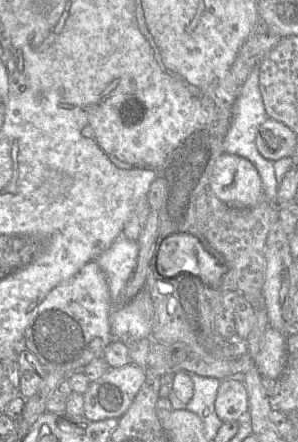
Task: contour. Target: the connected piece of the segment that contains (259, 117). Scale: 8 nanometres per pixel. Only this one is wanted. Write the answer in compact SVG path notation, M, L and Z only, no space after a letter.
M256 65L249 74L245 83L241 86L239 95L233 105L230 125L223 139L222 149L224 153L235 154L248 159L258 171L264 190L264 200L274 202L278 182L274 171L273 161L264 158L258 151L255 138L258 128L268 119L263 99L259 88L259 65Z

